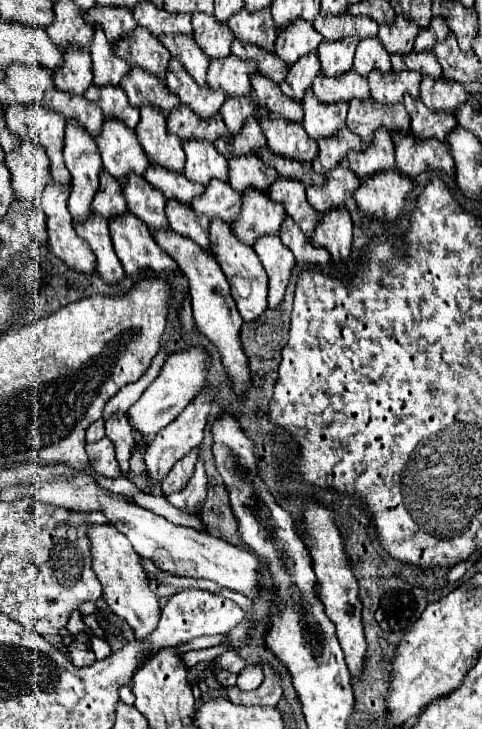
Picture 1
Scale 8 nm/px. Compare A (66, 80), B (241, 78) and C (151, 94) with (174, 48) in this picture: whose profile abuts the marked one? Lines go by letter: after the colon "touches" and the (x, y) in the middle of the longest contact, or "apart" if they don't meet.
A: apart
B: touches (206, 73)
C: apart

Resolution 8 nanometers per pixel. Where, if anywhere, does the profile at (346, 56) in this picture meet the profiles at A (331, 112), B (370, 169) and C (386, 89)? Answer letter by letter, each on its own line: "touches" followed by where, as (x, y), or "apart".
A: apart
B: apart
C: apart

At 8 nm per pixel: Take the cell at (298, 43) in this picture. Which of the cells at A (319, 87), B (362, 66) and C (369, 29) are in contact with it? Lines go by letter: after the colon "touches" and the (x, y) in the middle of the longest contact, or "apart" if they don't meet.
A: apart
B: apart
C: touches (318, 32)

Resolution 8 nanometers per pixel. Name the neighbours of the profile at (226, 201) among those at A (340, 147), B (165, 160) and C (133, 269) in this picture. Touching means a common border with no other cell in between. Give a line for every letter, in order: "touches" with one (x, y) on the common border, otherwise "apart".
A: apart
B: apart
C: apart

